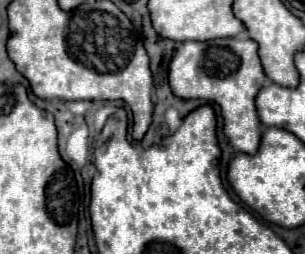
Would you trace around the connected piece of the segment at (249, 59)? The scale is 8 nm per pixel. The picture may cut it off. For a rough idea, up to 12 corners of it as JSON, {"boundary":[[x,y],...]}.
{"boundary":[[218,38],[176,46],[176,96],[220,104],[244,154],[262,138],[258,44]]}

